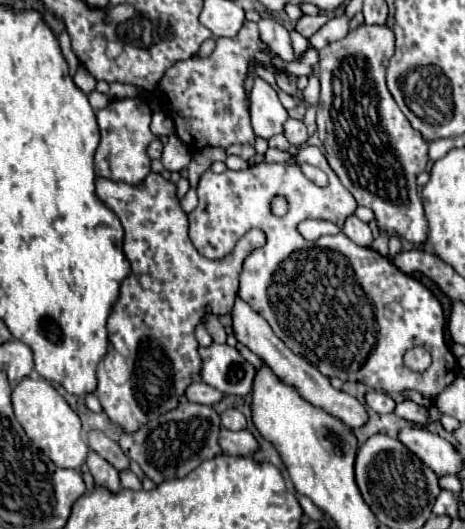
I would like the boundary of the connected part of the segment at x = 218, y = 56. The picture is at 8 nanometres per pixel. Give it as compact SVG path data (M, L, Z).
M245 21L235 37L219 37L215 51L207 59L177 61L165 71L159 83L159 93L165 103L165 111L173 117L179 139L191 151L201 151L205 147L227 149L233 143L253 145L255 133L249 121L243 79L251 59L265 63L267 69L273 71L265 51L267 45L259 39L257 23Z

